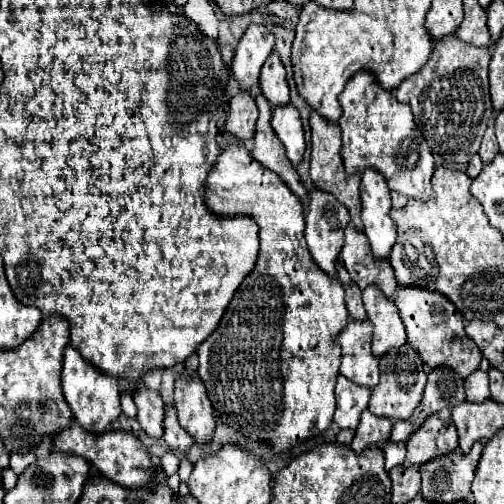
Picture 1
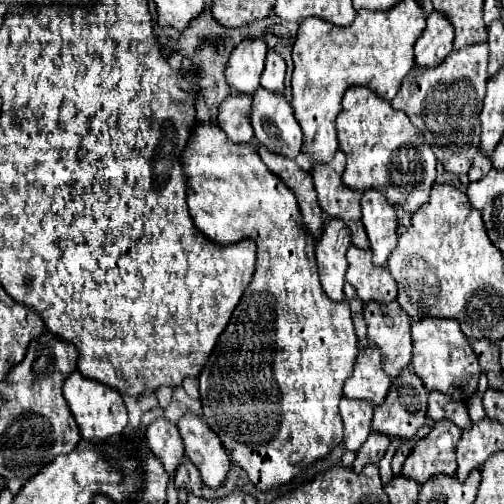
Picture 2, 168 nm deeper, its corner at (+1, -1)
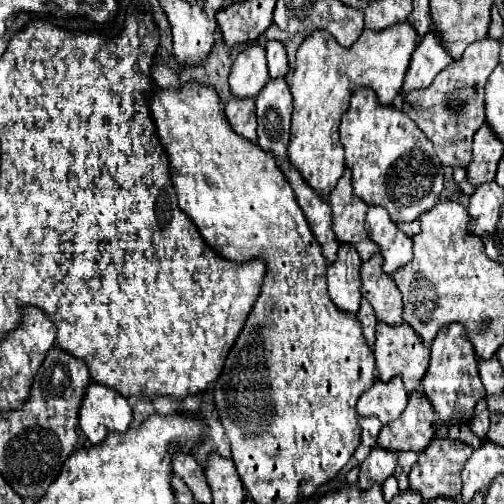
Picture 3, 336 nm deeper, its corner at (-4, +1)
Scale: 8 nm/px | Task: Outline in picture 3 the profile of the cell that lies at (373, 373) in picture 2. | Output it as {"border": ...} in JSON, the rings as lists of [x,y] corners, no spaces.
{"border":[[[399,376],[389,382],[375,380],[373,386],[359,396],[357,414],[359,416],[377,416],[383,424],[393,422],[407,406],[407,390]]]}

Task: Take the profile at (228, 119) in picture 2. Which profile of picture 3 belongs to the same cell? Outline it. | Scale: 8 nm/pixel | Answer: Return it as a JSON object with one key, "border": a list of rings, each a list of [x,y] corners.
{"border":[[[231,98],[225,106],[225,116],[227,116],[231,128],[239,136],[255,142],[257,116],[255,116],[255,100],[253,98]]]}

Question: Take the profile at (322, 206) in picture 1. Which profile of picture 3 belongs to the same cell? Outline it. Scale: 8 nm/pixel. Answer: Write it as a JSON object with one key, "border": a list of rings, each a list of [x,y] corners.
{"border":[[[341,242],[337,260],[327,268],[327,284],[329,284],[329,296],[333,304],[353,314],[357,314],[359,300],[361,300],[359,266],[361,266],[359,254],[349,244]]]}

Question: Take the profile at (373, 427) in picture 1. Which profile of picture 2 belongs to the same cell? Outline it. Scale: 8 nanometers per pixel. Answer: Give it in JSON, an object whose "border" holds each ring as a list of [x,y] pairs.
{"border":[[[370,434],[370,438],[362,444],[362,450],[358,450],[358,454],[356,454],[354,470],[358,470],[358,474],[362,474],[364,466],[378,464],[380,458],[386,454],[388,446],[390,446],[390,438],[382,438],[380,434]]]}

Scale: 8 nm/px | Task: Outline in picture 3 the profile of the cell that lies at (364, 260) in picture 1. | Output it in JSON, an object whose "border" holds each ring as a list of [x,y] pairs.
{"border":[[[379,254],[371,256],[361,264],[361,294],[373,306],[377,320],[395,326],[403,322],[401,292],[393,284],[393,278],[381,270],[381,264],[383,258]]]}

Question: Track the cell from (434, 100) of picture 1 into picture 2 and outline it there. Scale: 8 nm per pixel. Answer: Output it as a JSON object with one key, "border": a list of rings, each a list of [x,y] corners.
{"border":[[[474,44],[462,50],[454,50],[442,66],[434,70],[410,70],[402,80],[396,98],[390,102],[394,110],[408,114],[410,122],[418,126],[430,142],[438,162],[446,172],[466,174],[472,166],[472,158],[478,152],[478,110],[486,94],[486,68],[488,68],[488,46]]]}

